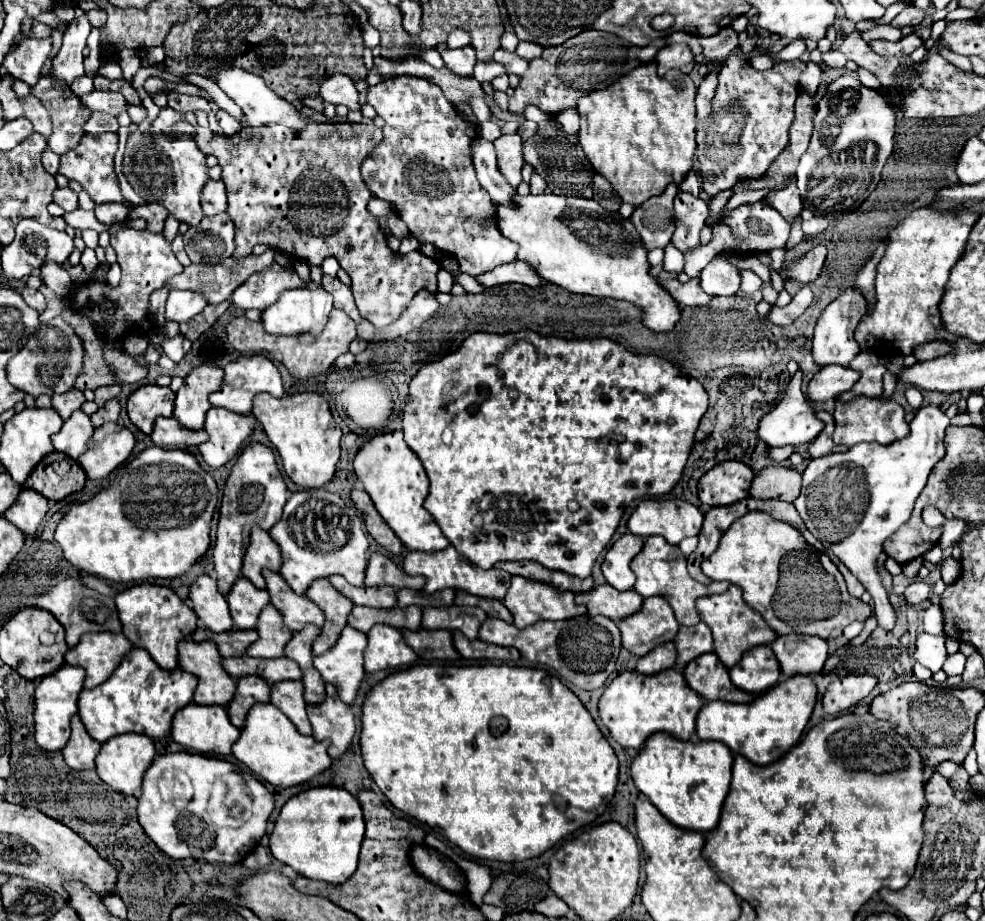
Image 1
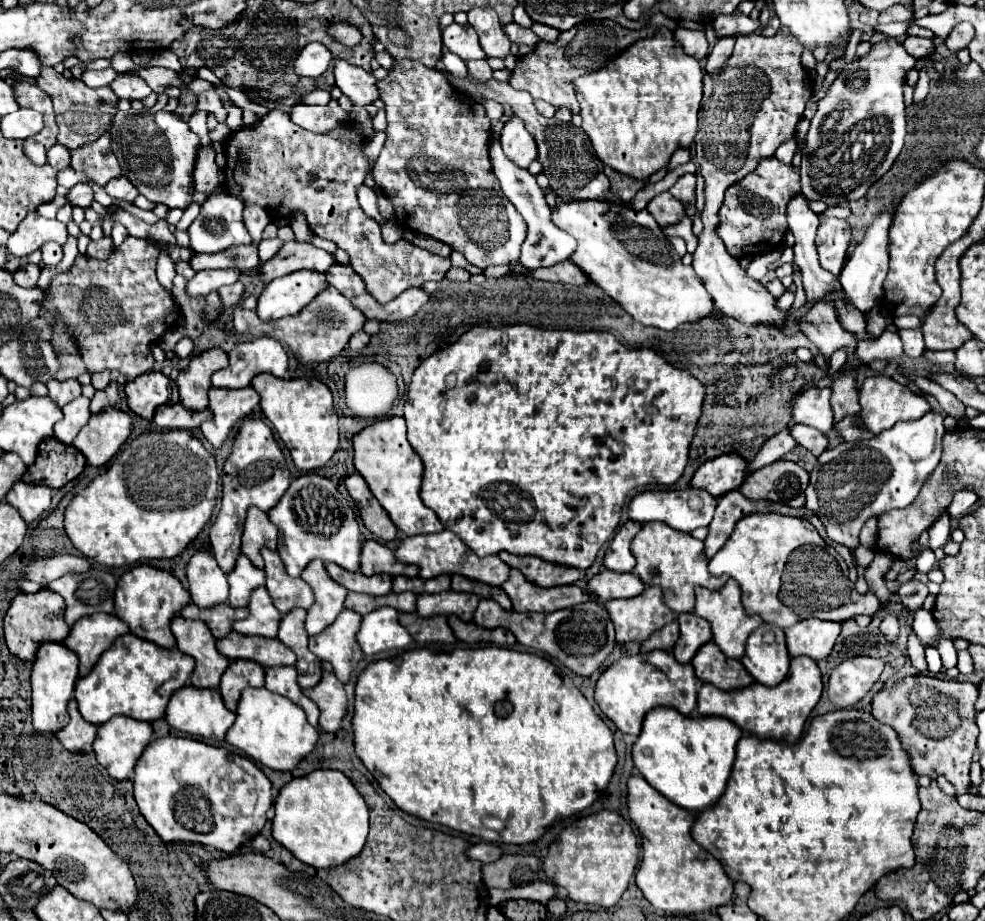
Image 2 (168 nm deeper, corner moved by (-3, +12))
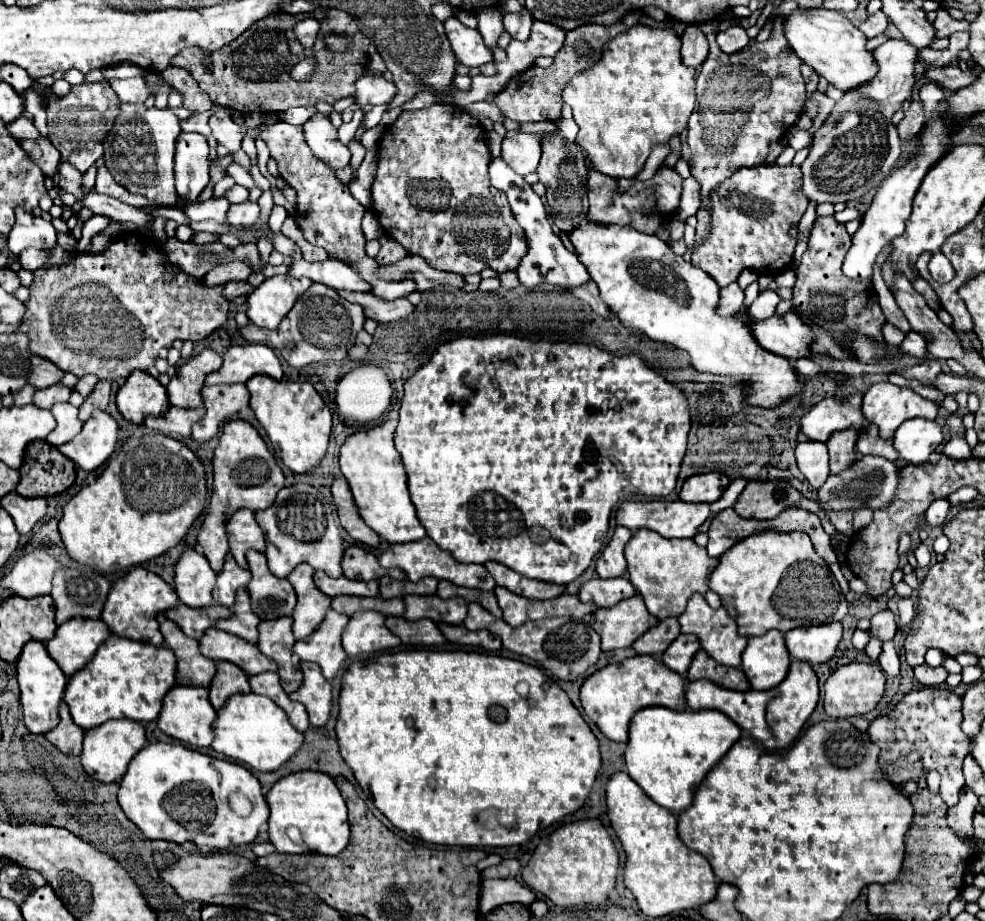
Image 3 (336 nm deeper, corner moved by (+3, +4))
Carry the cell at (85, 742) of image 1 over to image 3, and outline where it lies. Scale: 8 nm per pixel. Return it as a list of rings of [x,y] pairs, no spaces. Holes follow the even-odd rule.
[[[62,702],[60,704],[60,724],[46,732],[46,740],[50,740],[62,754],[70,756],[80,756],[82,752],[82,740],[84,740],[84,730],[80,730],[68,712],[68,706]]]

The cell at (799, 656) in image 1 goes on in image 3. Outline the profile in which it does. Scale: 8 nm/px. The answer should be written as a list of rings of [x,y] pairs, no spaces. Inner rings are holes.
[[[820,624],[806,628],[792,628],[786,632],[786,648],[792,660],[808,664],[822,664],[834,656],[834,650],[842,638],[842,624]]]

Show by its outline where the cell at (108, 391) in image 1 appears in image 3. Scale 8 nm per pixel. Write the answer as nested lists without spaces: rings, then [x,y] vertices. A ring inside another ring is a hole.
[[[90,374],[90,376],[82,376],[82,378],[78,380],[78,386],[76,386],[74,390],[80,392],[80,394],[86,398],[86,396],[96,388],[96,384],[98,384],[98,378],[96,378],[96,376],[92,376],[92,374]]]

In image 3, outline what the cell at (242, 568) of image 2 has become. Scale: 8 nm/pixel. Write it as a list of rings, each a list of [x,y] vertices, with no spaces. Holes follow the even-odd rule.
[[[228,554],[226,562],[224,562],[224,570],[218,574],[218,582],[214,588],[214,602],[220,606],[232,608],[232,604],[236,600],[236,590],[240,586],[248,586],[250,578],[252,578],[250,572],[240,568],[236,564],[236,560],[232,560],[232,554]]]

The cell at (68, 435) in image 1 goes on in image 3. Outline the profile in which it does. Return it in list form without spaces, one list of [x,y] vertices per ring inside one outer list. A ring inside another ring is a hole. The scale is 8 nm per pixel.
[[[68,402],[56,404],[52,408],[52,414],[54,414],[58,426],[48,434],[48,438],[46,438],[48,444],[62,446],[62,444],[70,442],[82,430],[82,422],[78,418],[78,408],[74,408],[72,404],[68,404]]]

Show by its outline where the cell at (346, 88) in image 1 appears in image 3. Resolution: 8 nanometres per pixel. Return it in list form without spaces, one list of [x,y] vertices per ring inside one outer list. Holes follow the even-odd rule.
[[[362,76],[360,80],[354,82],[356,92],[352,94],[354,104],[364,108],[366,104],[378,106],[378,104],[388,104],[396,96],[396,86],[392,82],[386,82],[382,76]]]

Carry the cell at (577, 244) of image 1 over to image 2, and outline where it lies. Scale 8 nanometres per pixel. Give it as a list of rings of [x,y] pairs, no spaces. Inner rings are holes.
[[[606,200],[560,202],[552,212],[558,228],[578,240],[572,262],[616,300],[636,322],[660,330],[676,330],[680,324],[694,324],[716,314],[712,296],[692,266],[682,264],[670,240],[648,210],[632,210]]]

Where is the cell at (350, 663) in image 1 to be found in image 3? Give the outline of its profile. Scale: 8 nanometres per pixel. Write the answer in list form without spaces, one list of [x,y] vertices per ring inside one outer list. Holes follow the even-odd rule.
[[[330,610],[314,634],[294,644],[300,660],[320,664],[326,680],[332,680],[346,660],[346,652],[342,648],[342,632],[348,620],[348,616]]]

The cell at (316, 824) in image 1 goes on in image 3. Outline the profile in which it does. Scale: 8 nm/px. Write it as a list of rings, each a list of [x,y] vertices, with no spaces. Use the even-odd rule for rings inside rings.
[[[296,772],[282,780],[278,780],[266,796],[270,806],[268,818],[268,836],[274,848],[282,854],[324,854],[336,856],[340,854],[350,840],[350,824],[348,824],[348,808],[346,802],[336,788],[334,780],[324,772]],[[294,826],[302,832],[302,844],[296,844],[288,836],[288,828]]]

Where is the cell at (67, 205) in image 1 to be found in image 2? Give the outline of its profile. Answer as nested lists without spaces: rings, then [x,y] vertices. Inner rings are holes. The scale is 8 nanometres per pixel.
[[[78,184],[68,190],[68,198],[70,198],[72,206],[88,208],[94,202],[94,190],[88,184]]]

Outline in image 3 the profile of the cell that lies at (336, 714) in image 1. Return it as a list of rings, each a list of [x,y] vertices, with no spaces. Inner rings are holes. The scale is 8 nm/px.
[[[302,662],[300,666],[304,672],[304,682],[298,692],[290,694],[290,698],[306,706],[312,726],[324,726],[332,712],[332,686],[324,680],[318,664]]]

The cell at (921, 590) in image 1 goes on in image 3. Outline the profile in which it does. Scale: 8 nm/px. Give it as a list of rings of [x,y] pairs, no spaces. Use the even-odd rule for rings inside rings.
[[[886,608],[882,612],[878,612],[876,616],[872,616],[872,632],[880,638],[880,640],[892,640],[896,630],[898,630],[898,622],[896,622],[896,614],[894,610]]]

